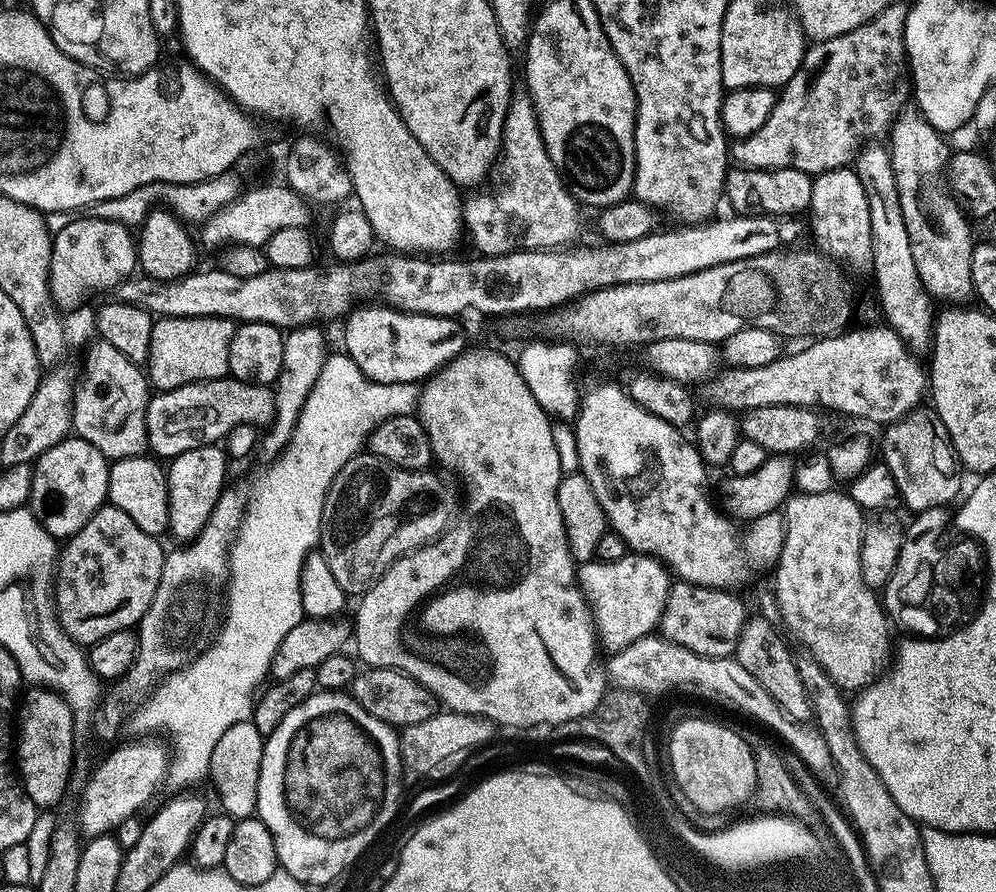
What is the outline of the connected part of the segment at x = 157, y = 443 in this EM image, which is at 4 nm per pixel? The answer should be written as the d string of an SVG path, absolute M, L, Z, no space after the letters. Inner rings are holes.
M231 378L187 384L169 392L157 391L148 401L148 447L160 458L181 456L186 450L223 441L225 434L239 424L263 426L271 420L273 423L277 412L271 387L243 384Z

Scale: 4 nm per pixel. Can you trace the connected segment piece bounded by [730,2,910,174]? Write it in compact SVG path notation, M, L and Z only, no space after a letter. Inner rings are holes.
M893 2L890 7L876 15L872 20L867 20L862 26L858 26L854 30L850 30L846 34L842 34L838 38L830 38L813 43L811 47L804 53L804 61L800 63L800 68L794 74L794 78L790 78L787 84L783 85L782 91L776 97L776 104L770 110L770 118L766 118L766 122L762 122L762 126L758 130L754 130L754 134L737 139L731 145L730 156L737 165L747 168L793 168L794 170L802 170L809 174L819 174L828 171L829 168L847 168L860 155L862 149L869 142L876 142L880 135L887 133L889 129L896 123L897 117L905 111L906 105L910 100L910 69L908 66L908 51L904 48L904 27L908 18L909 5L907 3Z

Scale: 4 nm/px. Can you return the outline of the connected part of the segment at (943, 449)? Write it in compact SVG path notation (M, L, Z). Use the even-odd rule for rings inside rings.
M917 406L907 412L901 420L887 425L883 432L882 463L891 470L896 480L899 499L904 499L909 513L942 508L955 501L959 486L958 461L950 434L935 410L928 406Z

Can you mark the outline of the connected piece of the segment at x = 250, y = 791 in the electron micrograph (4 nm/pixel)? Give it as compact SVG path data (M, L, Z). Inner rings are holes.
M247 719L227 728L211 755L209 781L213 784L222 804L221 809L237 819L249 819L256 809L257 782L261 772L265 737Z

